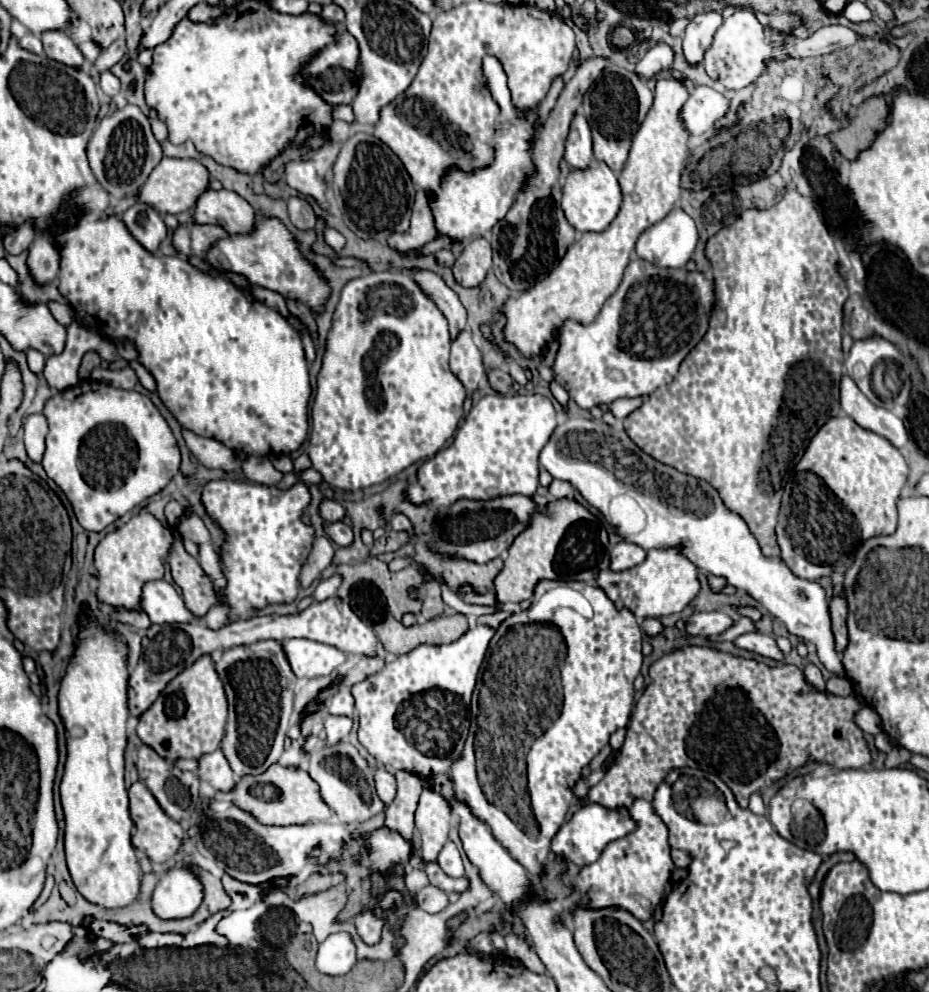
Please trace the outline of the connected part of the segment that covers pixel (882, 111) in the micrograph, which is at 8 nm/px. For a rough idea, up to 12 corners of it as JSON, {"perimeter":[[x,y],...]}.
{"perimeter":[[874,96],[850,114],[850,128],[828,136],[854,160],[888,126],[890,104]]}

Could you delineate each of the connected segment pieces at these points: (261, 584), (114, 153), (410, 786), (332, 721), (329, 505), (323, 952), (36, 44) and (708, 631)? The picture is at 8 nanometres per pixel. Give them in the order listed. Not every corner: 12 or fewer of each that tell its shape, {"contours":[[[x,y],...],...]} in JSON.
{"contours":[[[216,480],[230,622],[292,602],[314,528],[290,490]],[[138,106],[102,118],[88,160],[102,188],[144,186],[162,148]],[[396,772],[398,792],[384,824],[414,842],[414,812],[422,782]],[[324,716],[326,744],[334,746],[350,734],[352,720]],[[324,498],[320,516],[326,522],[342,520],[346,510],[336,502]],[[346,932],[318,946],[316,968],[342,976],[356,964],[356,946]],[[34,34],[18,40],[24,50],[44,56],[42,42]],[[694,612],[686,620],[692,636],[722,634],[734,620],[724,612]]]}

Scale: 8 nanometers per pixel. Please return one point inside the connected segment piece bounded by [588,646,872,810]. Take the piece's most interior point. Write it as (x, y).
(753, 724)

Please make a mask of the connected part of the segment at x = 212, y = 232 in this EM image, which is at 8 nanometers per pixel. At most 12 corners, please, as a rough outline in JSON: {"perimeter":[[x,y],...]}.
{"perimeter":[[180,224],[172,234],[184,256],[204,258],[228,232],[210,224]]}

